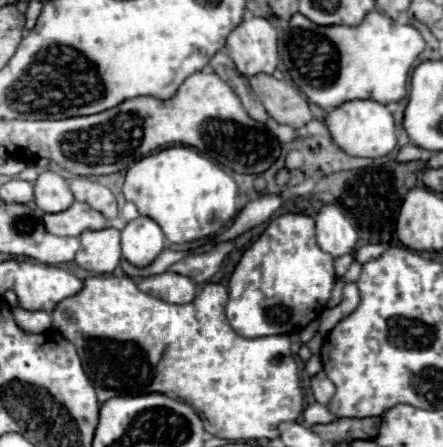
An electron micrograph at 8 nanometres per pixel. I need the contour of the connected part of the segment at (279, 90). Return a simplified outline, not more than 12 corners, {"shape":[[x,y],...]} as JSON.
{"shape":[[268,74],[250,78],[254,94],[278,122],[312,120],[306,96]]}

